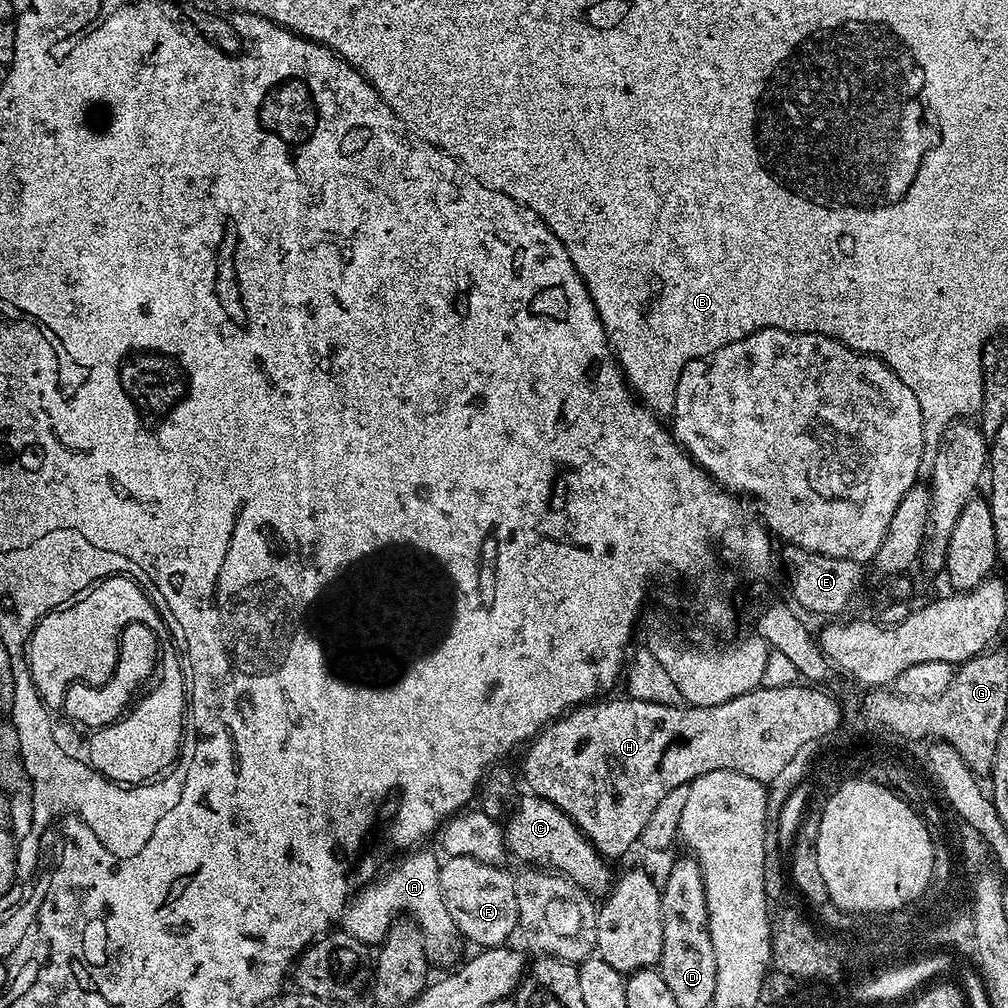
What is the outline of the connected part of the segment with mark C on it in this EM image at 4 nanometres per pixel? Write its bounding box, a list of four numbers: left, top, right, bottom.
[503,794,614,894]

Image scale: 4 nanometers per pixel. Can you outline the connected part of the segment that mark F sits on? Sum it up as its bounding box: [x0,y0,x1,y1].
[440,856,525,953]

